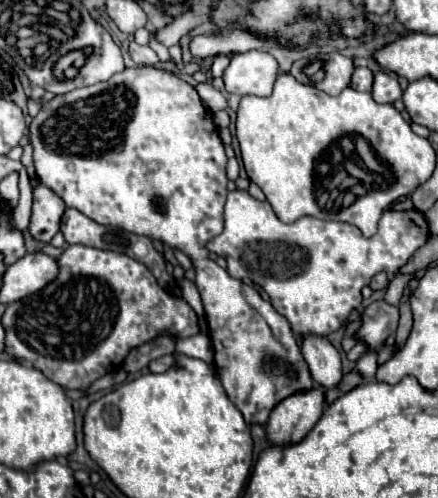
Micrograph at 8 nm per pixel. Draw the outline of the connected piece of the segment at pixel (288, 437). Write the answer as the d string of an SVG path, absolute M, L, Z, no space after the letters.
M314 386L284 398L274 406L268 420L268 442L290 444L302 440L318 422L324 410L324 388Z

